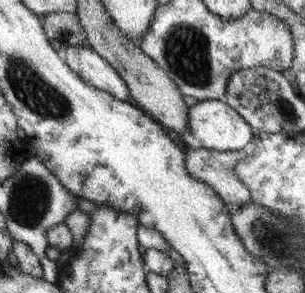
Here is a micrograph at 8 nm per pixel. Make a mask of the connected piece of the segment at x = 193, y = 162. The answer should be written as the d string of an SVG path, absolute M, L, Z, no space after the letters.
M192 144L185 153L185 166L190 176L210 186L226 205L242 207L251 202L251 193L236 177L235 164L247 154L248 148L220 152Z

